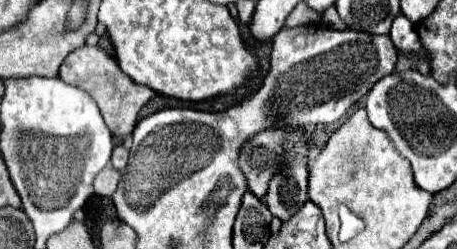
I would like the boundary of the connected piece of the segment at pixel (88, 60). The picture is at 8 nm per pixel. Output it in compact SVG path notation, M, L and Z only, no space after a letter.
M79 47L69 53L59 69L59 77L69 85L77 85L79 89L87 91L97 101L107 127L117 137L127 137L133 133L139 109L155 95L149 87L137 85L129 77L125 77L117 61L99 47Z

